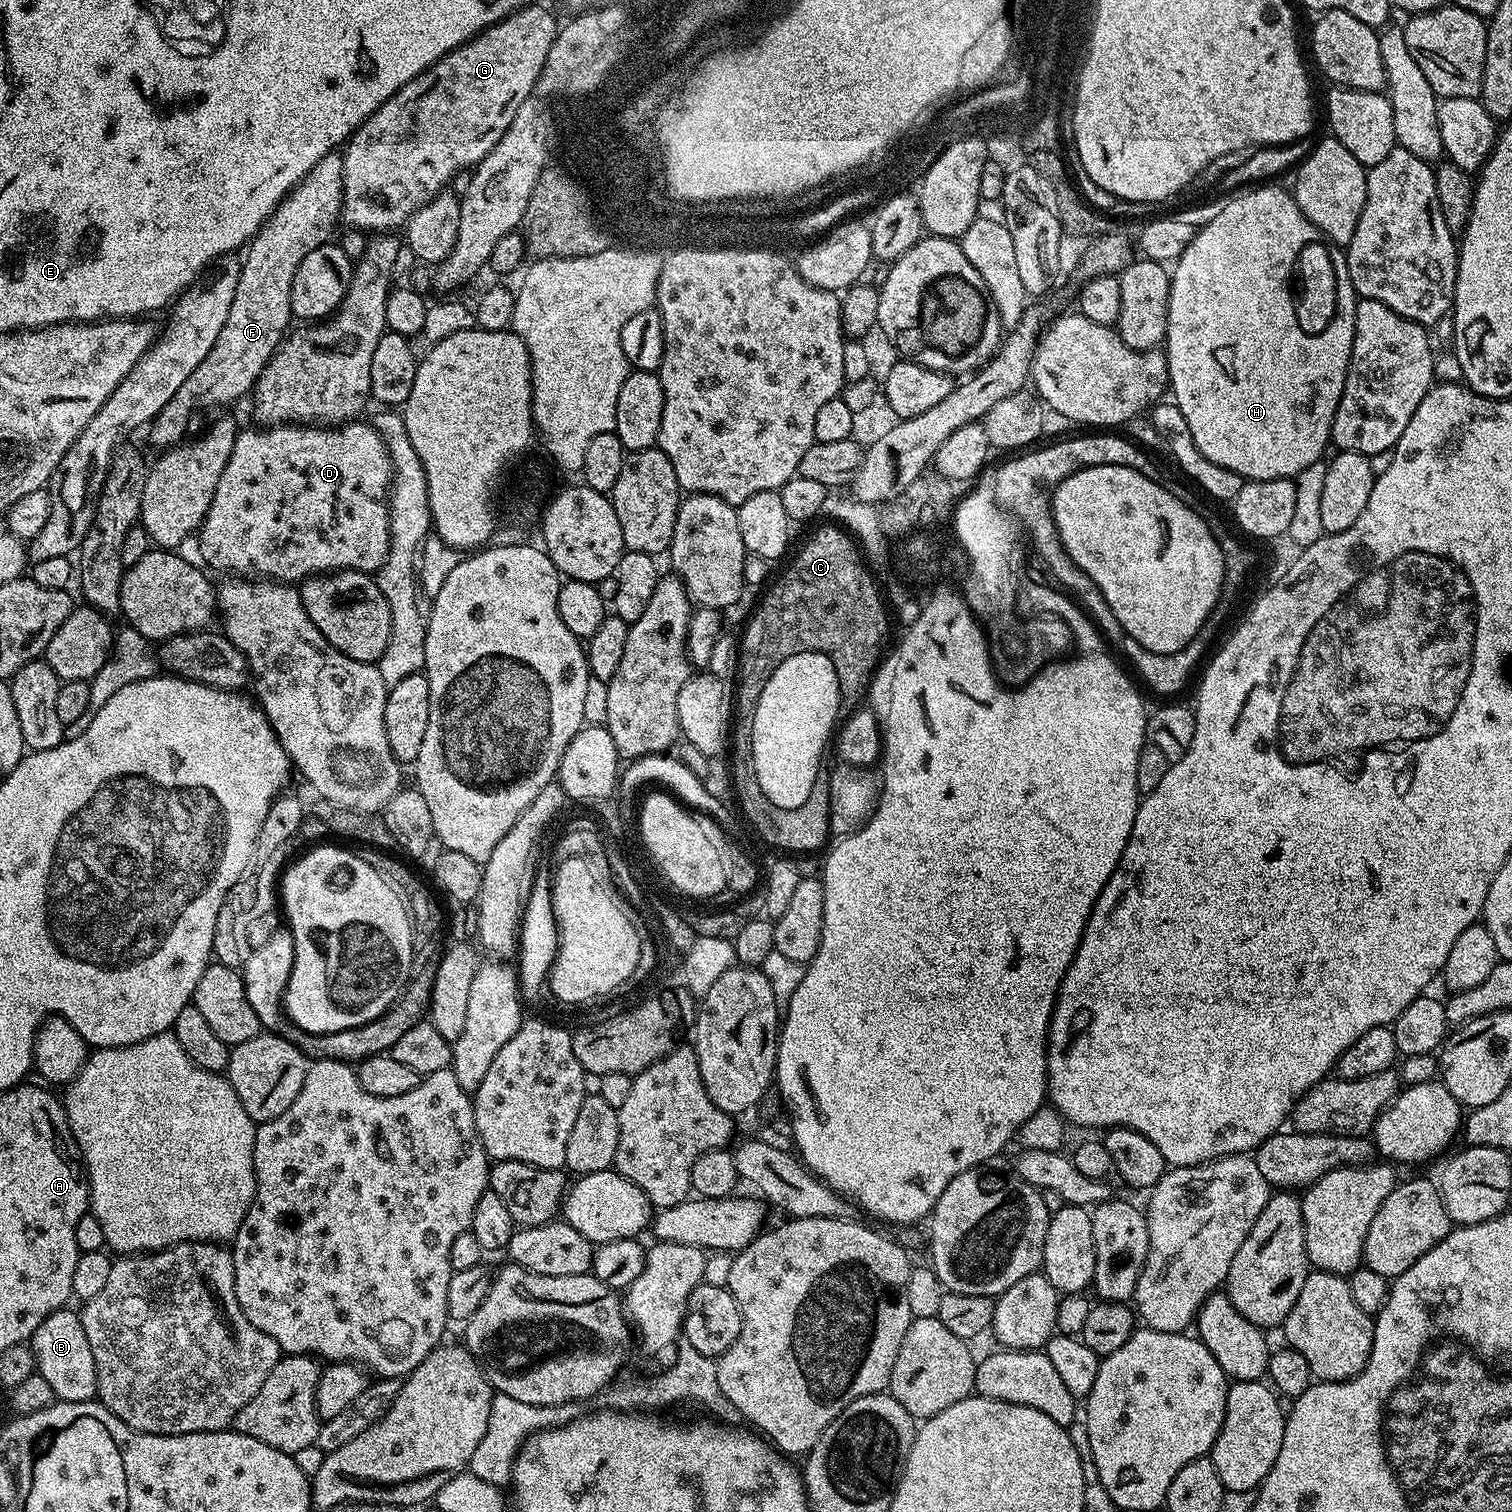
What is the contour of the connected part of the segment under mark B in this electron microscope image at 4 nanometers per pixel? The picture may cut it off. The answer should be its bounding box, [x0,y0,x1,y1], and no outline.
[30,1306,98,1402]

